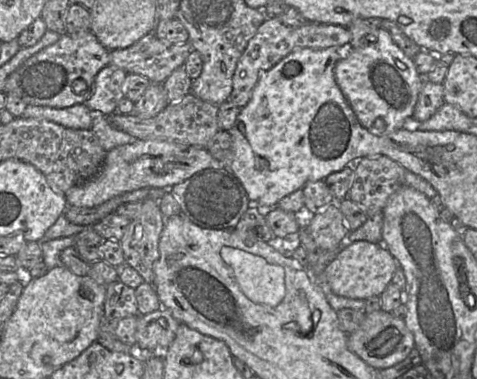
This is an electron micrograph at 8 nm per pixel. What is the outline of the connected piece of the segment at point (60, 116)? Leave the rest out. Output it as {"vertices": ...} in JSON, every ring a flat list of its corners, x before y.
{"vertices":[[84,103,65,108,29,104,21,117,47,119,68,128,91,129,94,114]]}

